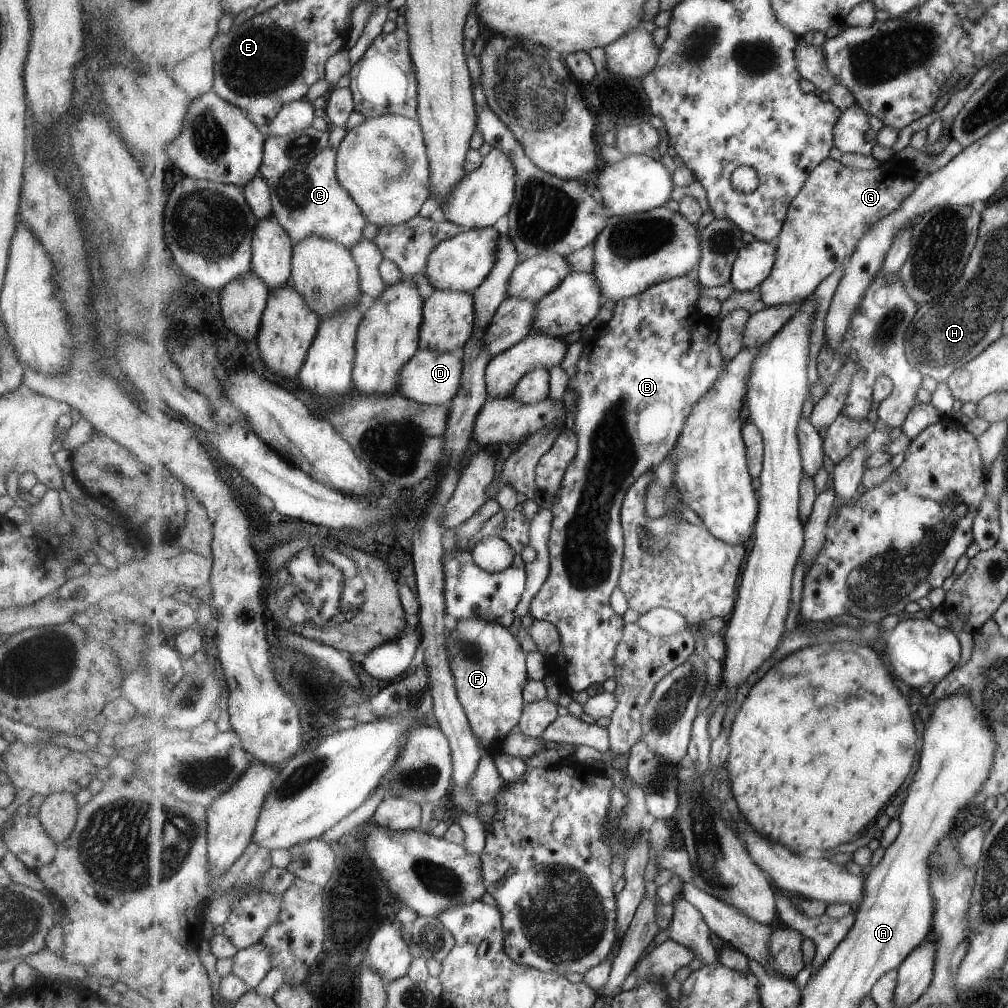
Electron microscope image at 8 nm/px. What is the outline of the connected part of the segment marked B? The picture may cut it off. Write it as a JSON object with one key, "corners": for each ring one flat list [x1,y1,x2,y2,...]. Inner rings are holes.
{"corners":[[679,277,669,281,661,282,660,284,647,288,640,294,629,296,619,300,613,311,612,319,604,326,599,327,593,336,588,337,584,341,577,341,569,346,579,346,580,355,575,366,575,373,569,377,569,385,567,388,574,392,577,397,577,404,570,408,570,427,578,435,578,454,575,456,574,461,571,462,565,477,563,478,563,487,555,497,554,504,551,508,553,512,553,525,551,526,551,533,549,534,549,552,551,558,551,569,549,578,541,591,535,596,532,601,530,615,534,619,541,621,551,622,558,630,561,636,561,654,558,657,550,657,548,659,550,671,557,678,562,679,563,686,567,686,567,691,574,691,575,694,583,692,593,686,593,684,602,685,605,680,615,677,615,652,617,646,623,640,623,630,626,626,623,616,619,616,613,608,611,608,611,594,615,592,618,587,621,574,623,573,623,562,625,559,625,534,623,534,623,524,621,518,621,510,623,507,623,500,627,490,635,484,635,480,639,476,643,476,649,470,657,471,659,464,669,456,669,452,677,445,678,439,685,428,687,420,691,416,695,408,695,404,711,391,713,386,716,386,718,379,722,377,723,373,723,356,721,346,717,342,709,343,707,338,712,330,709,329,711,320,709,316,704,316,699,311,697,302,701,300,699,293,699,286,703,287,699,278,694,280,691,278]]}

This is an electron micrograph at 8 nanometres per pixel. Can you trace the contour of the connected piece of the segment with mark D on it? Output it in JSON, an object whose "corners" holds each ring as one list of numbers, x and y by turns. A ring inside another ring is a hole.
{"corners":[[420,348,403,366,401,370,401,380,399,380,399,393,405,398,409,398,421,405,443,405,449,404,458,394,458,390,463,384,462,352,442,352,441,350,431,350,431,348]]}

